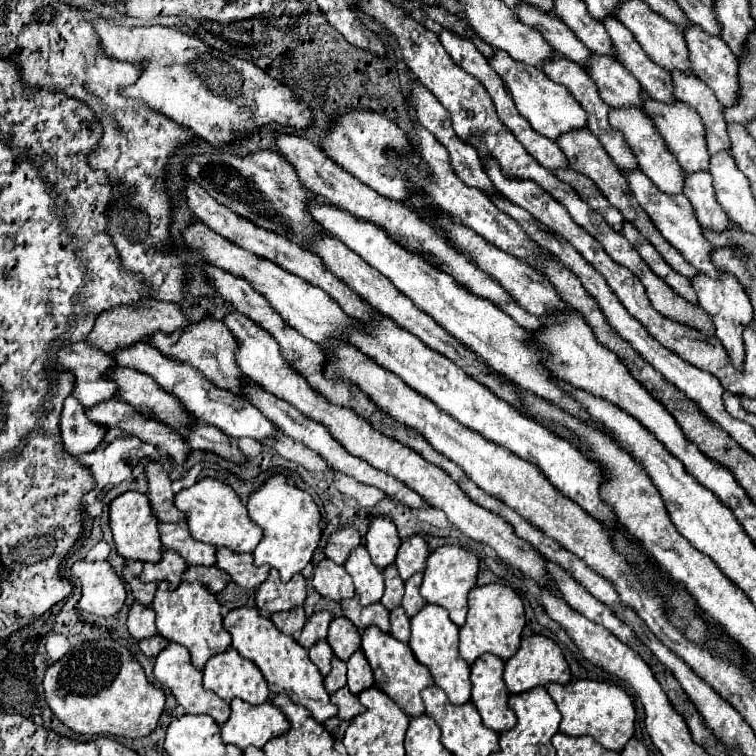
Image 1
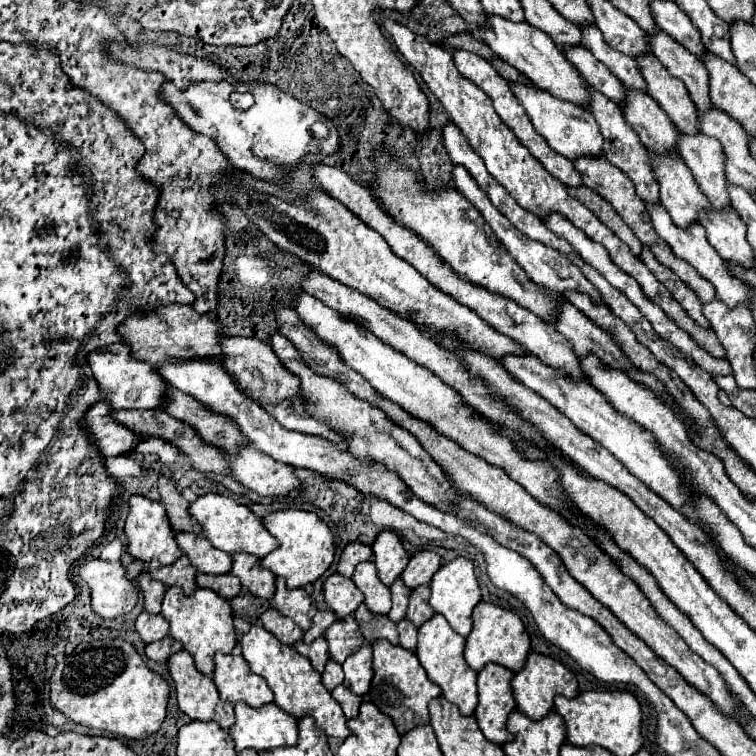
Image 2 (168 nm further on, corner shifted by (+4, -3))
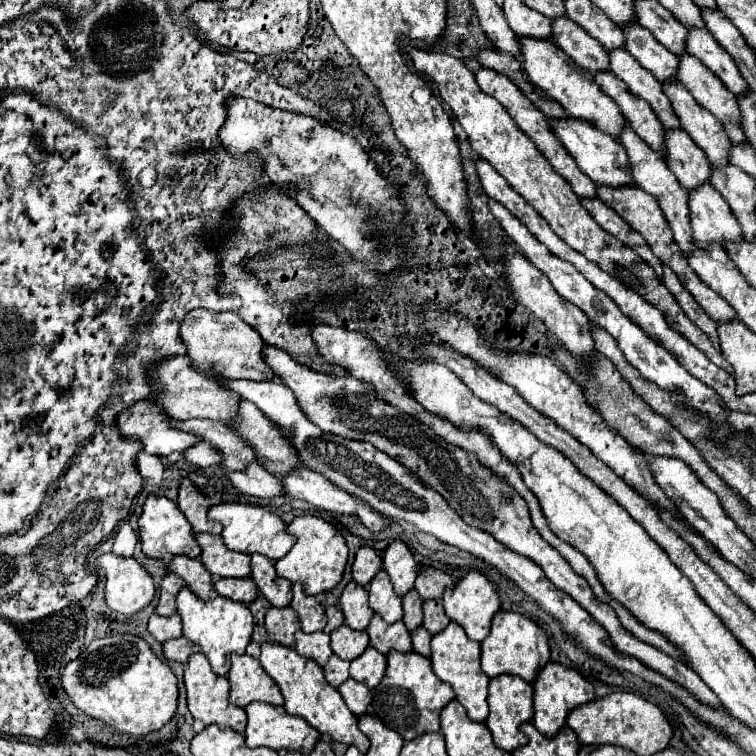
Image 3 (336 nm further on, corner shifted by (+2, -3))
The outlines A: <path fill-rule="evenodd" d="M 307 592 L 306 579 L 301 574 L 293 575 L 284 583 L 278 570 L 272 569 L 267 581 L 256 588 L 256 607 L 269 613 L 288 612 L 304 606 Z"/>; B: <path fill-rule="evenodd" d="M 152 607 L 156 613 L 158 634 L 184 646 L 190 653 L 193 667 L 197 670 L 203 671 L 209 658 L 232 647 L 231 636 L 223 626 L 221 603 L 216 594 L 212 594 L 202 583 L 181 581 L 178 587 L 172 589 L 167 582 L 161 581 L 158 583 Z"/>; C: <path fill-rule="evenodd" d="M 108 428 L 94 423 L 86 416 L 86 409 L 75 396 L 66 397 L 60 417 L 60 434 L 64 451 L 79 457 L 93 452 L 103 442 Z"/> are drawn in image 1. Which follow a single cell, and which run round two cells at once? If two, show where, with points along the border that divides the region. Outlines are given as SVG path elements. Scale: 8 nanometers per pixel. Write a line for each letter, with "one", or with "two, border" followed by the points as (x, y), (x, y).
A: one
B: one
C: one

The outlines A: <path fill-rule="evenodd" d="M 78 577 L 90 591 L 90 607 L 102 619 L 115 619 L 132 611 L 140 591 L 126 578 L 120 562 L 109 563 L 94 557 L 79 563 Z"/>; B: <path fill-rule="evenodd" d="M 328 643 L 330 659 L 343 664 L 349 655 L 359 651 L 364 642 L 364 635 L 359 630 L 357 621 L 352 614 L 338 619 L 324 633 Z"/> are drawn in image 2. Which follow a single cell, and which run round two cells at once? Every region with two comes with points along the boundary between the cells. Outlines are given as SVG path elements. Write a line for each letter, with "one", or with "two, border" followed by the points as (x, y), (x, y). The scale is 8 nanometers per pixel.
A: one
B: one

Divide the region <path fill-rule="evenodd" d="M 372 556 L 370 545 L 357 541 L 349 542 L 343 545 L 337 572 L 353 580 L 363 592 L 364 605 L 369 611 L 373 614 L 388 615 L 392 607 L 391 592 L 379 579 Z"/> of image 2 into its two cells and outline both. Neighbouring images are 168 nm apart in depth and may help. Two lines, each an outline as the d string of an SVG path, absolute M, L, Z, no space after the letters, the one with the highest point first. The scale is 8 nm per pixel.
M349 542L343 545L341 558L337 563L337 572L345 577L353 576L355 566L363 561L372 559L373 552L370 545L364 545L361 542Z
M372 559L358 563L350 579L363 592L364 605L369 611L379 615L389 614L392 607L391 592L379 579Z

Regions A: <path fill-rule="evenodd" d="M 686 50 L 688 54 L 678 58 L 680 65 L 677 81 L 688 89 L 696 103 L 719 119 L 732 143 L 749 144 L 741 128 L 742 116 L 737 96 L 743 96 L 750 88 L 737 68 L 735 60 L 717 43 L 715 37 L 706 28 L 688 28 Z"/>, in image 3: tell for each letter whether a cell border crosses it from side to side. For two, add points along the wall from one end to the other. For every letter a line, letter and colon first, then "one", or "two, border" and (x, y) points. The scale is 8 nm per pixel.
A: two, border (688, 54), (698, 58), (736, 96)

